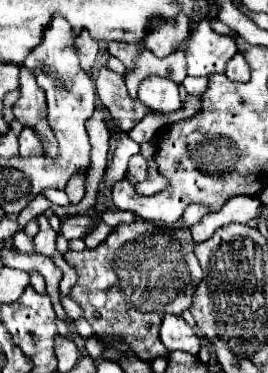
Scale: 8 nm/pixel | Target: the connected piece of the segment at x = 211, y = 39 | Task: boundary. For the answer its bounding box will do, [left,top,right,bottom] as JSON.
[188,20,238,76]

